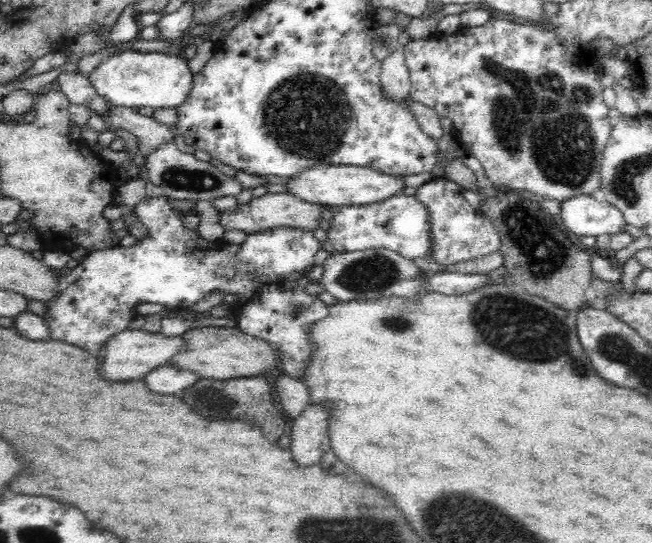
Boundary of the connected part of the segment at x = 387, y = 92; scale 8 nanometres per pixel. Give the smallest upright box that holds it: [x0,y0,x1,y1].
[379,45,411,105]

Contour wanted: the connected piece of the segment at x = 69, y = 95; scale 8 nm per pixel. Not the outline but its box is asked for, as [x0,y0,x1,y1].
[56,71,110,116]

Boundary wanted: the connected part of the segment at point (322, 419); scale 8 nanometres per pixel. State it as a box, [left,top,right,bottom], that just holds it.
[290,404,330,468]

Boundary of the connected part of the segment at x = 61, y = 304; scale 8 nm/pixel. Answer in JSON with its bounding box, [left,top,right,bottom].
[41,198,328,378]

